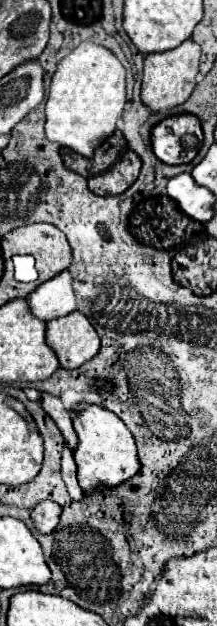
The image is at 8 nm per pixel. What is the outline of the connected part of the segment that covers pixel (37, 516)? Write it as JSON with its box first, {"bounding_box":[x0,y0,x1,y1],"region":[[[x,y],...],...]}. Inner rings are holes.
{"bounding_box":[30,500,62,534],"region":[[[44,500],[30,512],[30,518],[40,534],[50,534],[58,524],[60,512],[62,512],[62,506],[58,506],[52,500]]]}

